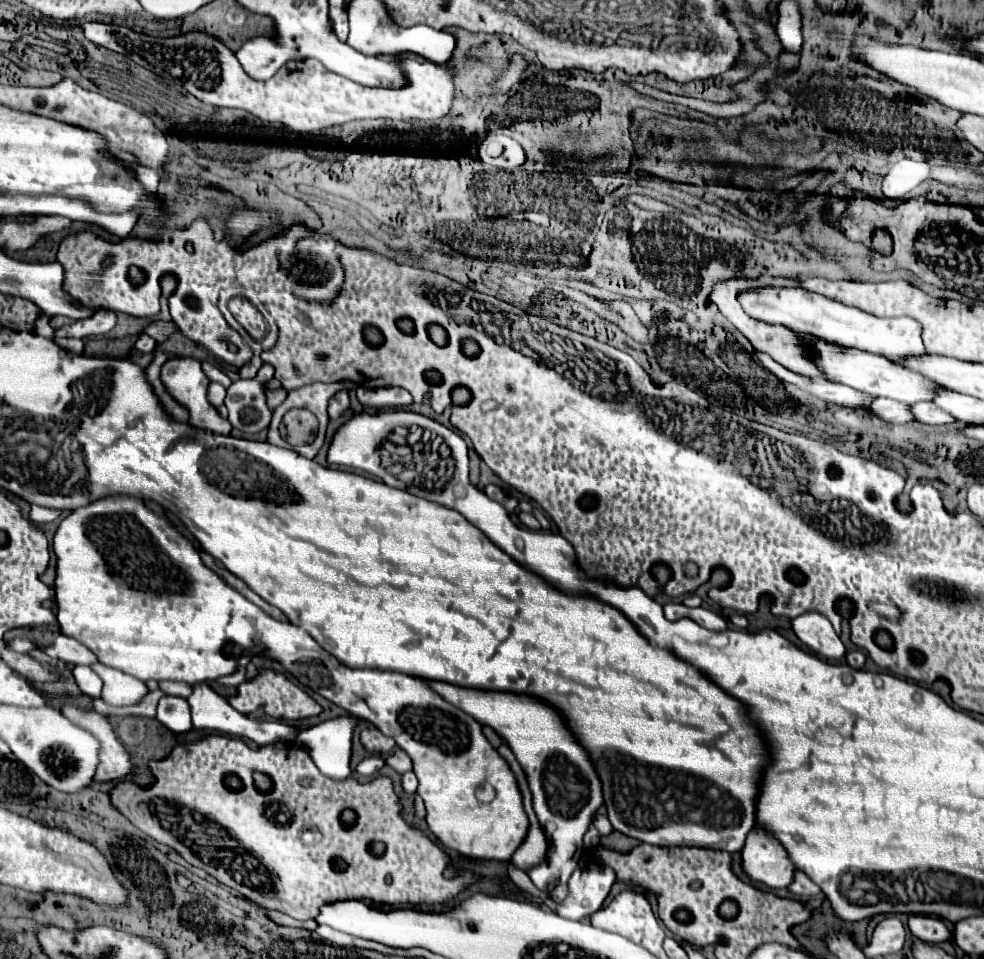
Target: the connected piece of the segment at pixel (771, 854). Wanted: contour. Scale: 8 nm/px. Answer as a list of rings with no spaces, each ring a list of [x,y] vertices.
[[[753,829],[741,851],[743,869],[751,881],[765,883],[771,889],[789,887],[793,881],[795,867],[789,861],[785,849],[777,839],[761,829]]]

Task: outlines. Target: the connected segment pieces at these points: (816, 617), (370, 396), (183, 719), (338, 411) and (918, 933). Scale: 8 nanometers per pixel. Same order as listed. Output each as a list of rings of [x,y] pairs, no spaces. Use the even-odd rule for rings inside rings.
[[[811,611],[791,619],[791,629],[817,655],[831,661],[839,661],[845,657],[845,647],[839,635],[833,631],[829,619],[821,613]]]
[[[381,387],[381,389],[357,389],[357,399],[363,407],[371,409],[393,409],[413,403],[413,397],[401,387]]]
[[[165,695],[159,699],[157,719],[173,733],[185,733],[193,727],[191,725],[191,709],[189,709],[187,699],[175,697],[175,695]]]
[[[341,391],[333,397],[333,401],[329,401],[329,417],[331,419],[339,419],[347,409],[351,407],[349,403],[349,393],[347,391]]]
[[[911,915],[909,917],[909,929],[915,937],[927,943],[943,943],[953,937],[951,929],[941,921],[939,917],[929,917],[929,915]]]

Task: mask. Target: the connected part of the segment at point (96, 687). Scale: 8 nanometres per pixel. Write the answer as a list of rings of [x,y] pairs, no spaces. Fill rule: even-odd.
[[[77,665],[77,667],[73,667],[73,675],[75,675],[75,681],[77,681],[79,689],[85,695],[89,695],[89,697],[101,697],[103,681],[99,679],[99,675],[91,667]]]

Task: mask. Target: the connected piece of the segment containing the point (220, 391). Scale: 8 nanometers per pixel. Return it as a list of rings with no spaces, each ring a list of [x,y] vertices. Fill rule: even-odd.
[[[211,383],[211,385],[209,385],[209,401],[213,401],[213,405],[217,407],[217,411],[219,411],[223,417],[227,417],[227,409],[225,409],[225,405],[223,405],[225,393],[227,393],[227,389],[225,389],[221,383]]]

